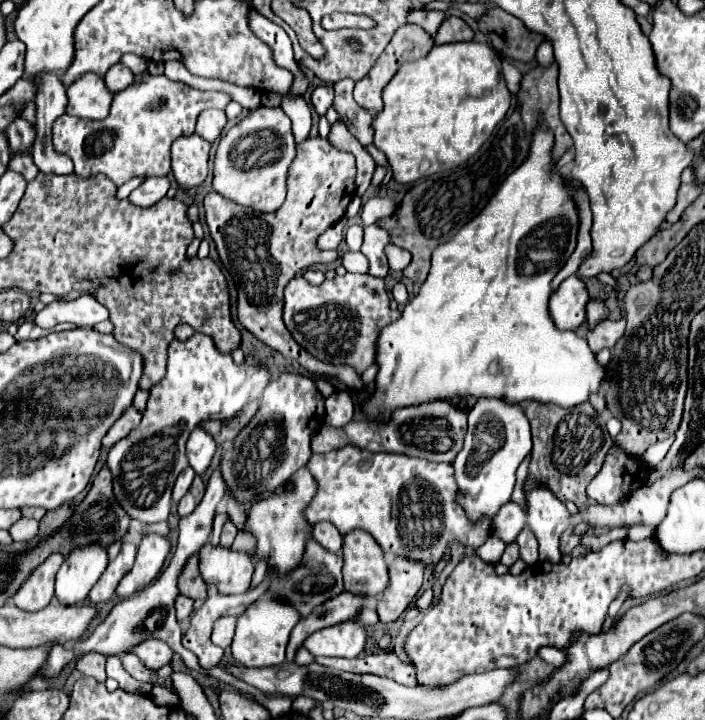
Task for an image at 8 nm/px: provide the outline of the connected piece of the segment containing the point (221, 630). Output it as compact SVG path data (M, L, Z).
M220 617L214 625L214 633L212 633L212 641L220 647L230 647L232 637L234 637L234 629L236 629L236 617Z

